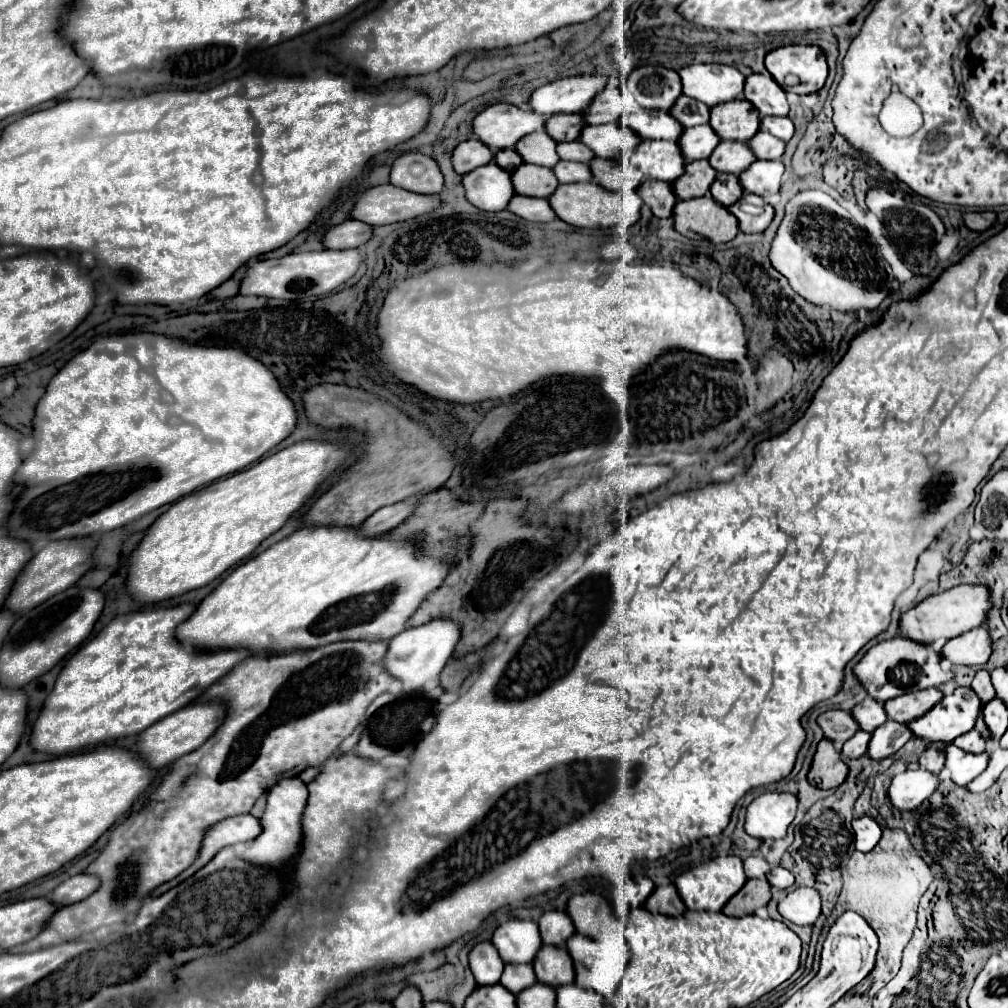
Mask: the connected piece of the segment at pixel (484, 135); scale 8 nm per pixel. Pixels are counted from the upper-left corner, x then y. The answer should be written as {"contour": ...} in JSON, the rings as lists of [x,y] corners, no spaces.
{"contour":[[[497,103],[479,113],[473,121],[475,135],[491,149],[513,147],[525,135],[541,131],[545,117],[535,111],[525,111],[509,103]]]}

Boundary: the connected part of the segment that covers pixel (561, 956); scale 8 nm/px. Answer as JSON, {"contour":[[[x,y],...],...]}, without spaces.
{"contour":[[[543,945],[533,961],[535,975],[539,983],[547,983],[551,987],[559,987],[561,983],[573,983],[575,981],[575,967],[573,959],[563,947]]]}

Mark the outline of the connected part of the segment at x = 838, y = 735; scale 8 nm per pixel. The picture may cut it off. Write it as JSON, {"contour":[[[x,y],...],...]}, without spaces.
{"contour":[[[825,711],[819,715],[817,723],[821,725],[825,737],[839,747],[843,747],[843,743],[859,731],[859,725],[849,711]]]}

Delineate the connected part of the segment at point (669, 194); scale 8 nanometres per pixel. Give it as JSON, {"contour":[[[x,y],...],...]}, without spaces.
{"contour":[[[649,179],[639,187],[639,195],[657,217],[673,217],[673,209],[679,201],[673,191],[673,183]]]}

